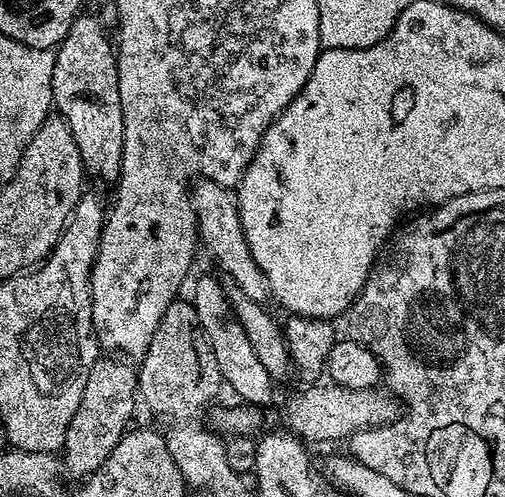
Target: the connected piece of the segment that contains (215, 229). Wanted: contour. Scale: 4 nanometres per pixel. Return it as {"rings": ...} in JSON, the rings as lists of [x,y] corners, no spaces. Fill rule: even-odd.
{"rings":[[[199,179],[190,186],[191,205],[194,207],[196,224],[199,226],[199,239],[202,248],[207,248],[215,256],[216,261],[226,276],[231,277],[249,299],[266,302],[269,297],[269,286],[261,267],[257,267],[257,259],[253,259],[253,251],[249,251],[249,243],[245,239],[245,231],[241,227],[241,215],[236,194],[228,186],[219,185],[215,181]]]}

